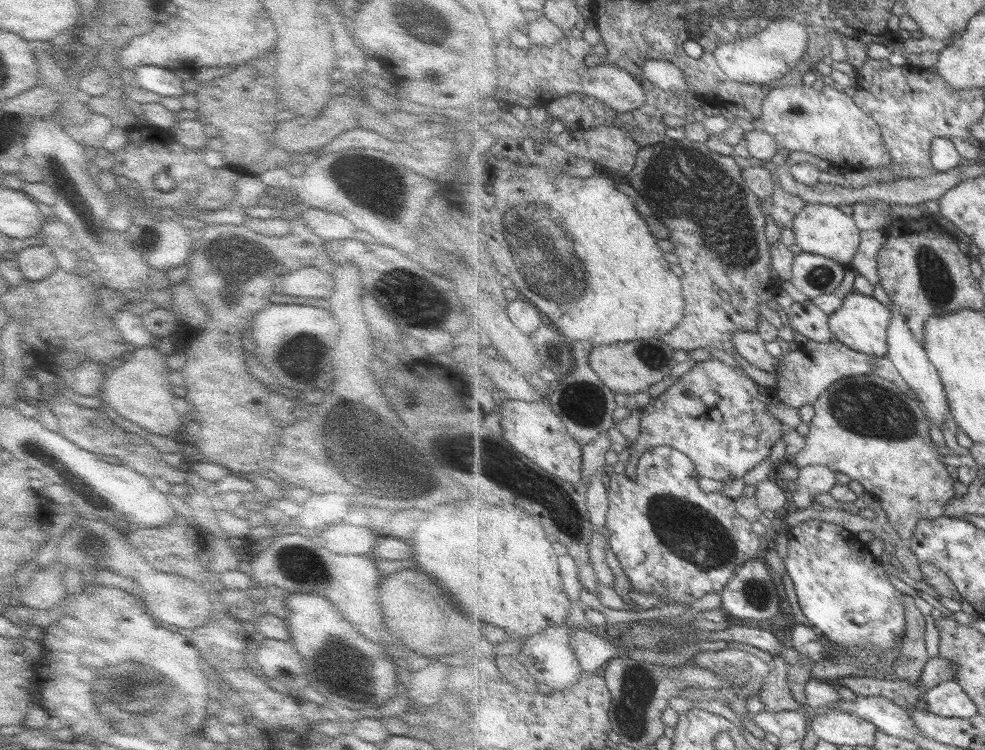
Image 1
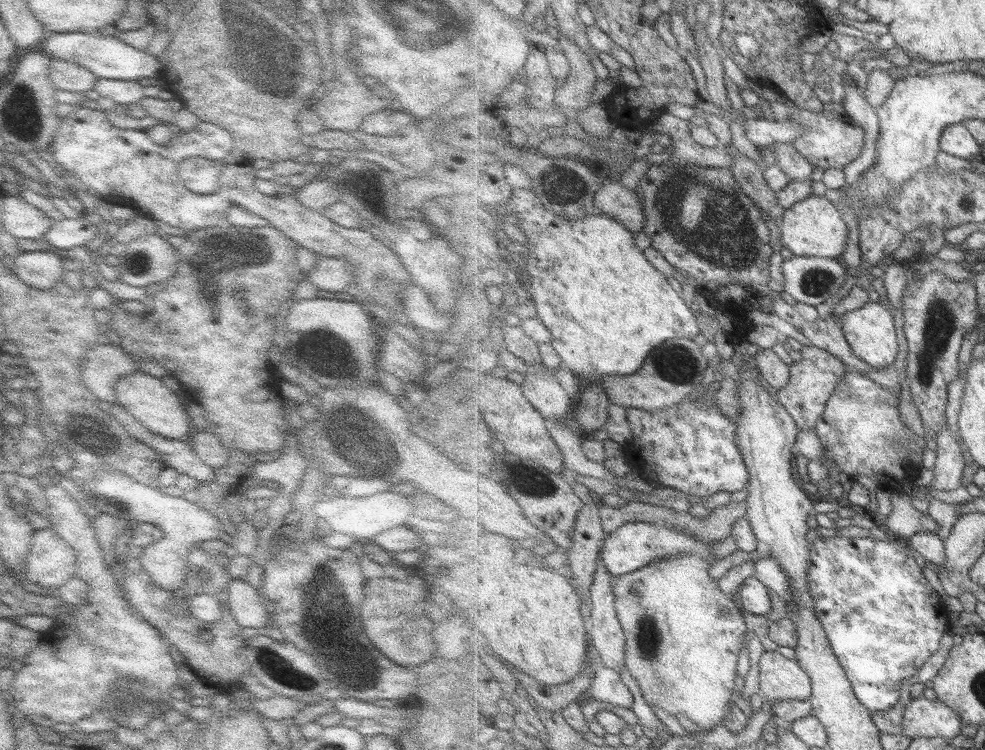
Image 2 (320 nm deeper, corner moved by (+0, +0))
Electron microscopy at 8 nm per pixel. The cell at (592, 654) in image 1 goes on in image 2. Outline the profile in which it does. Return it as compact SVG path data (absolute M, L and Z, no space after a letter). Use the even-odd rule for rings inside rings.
M602 664L596 669L591 688L578 698L579 705L581 702L585 702L586 698L590 698L591 701L609 702L614 706L632 710L636 705L634 694L624 683L620 674Z

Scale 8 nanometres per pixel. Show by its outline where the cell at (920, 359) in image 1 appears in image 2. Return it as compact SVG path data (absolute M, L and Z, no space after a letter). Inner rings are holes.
M947 428L937 432L934 440L937 444L937 458L933 467L934 480L921 490L927 493L929 488L938 491L961 488L966 464L959 442Z

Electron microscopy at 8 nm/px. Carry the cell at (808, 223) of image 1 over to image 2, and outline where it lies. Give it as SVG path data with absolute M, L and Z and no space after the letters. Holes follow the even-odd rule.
M812 195L786 209L779 228L782 245L795 256L840 260L847 246L847 234L849 234L847 222L843 220L837 206L821 195Z

